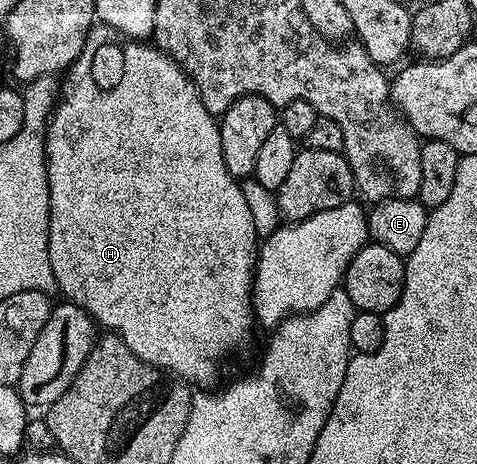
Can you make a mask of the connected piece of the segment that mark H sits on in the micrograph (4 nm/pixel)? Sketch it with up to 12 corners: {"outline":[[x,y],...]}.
{"outline":[[103,26],[44,134],[56,287],[204,384],[254,328],[217,117]]}

